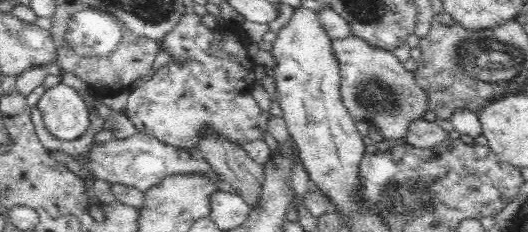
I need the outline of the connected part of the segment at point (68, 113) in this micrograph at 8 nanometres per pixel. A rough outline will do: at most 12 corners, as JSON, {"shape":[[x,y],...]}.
{"shape":[[46,88],[36,107],[51,135],[67,143],[91,124],[80,92]]}

